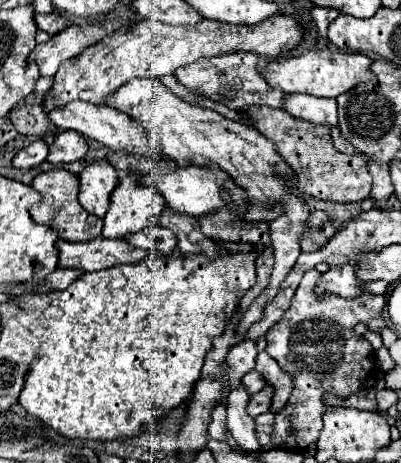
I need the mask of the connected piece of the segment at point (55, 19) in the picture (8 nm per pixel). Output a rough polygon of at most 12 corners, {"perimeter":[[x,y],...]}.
{"perimeter":[[59,12],[37,14],[37,28],[57,34],[67,28],[67,20]]}

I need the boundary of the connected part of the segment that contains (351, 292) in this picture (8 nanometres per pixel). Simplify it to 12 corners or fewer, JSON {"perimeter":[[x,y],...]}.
{"perimeter":[[355,264],[329,268],[317,282],[325,292],[353,298],[363,292]]}

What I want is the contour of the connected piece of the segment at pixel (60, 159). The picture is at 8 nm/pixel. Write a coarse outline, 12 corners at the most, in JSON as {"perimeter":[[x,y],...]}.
{"perimeter":[[63,130],[49,146],[47,162],[75,162],[89,152],[87,138]]}

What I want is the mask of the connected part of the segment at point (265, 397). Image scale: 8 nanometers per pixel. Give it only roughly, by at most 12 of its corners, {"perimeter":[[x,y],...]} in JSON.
{"perimeter":[[267,384],[249,400],[249,414],[255,418],[271,410],[275,388]]}

